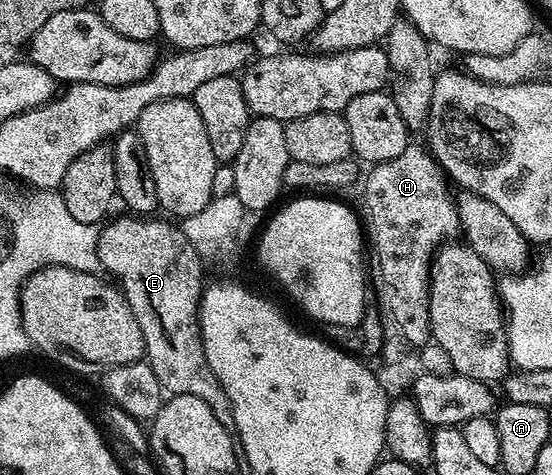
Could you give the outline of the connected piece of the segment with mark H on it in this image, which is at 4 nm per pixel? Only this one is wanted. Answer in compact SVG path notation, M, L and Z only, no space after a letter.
M410 144L406 150L399 152L399 156L395 156L395 160L387 160L386 162L376 163L372 167L373 170L369 175L364 175L363 186L365 182L365 191L361 194L361 206L365 209L365 218L363 214L363 230L369 238L373 241L373 254L377 257L377 284L375 284L376 303L380 307L382 314L391 316L391 320L396 320L397 326L401 327L403 336L407 336L410 347L420 348L432 339L431 332L431 316L429 315L429 272L433 265L433 255L446 245L450 240L456 239L461 234L461 221L459 220L459 212L457 211L457 203L455 201L454 191L449 191L451 182L443 173L440 166L431 157L430 151L424 145L417 146L417 144Z

